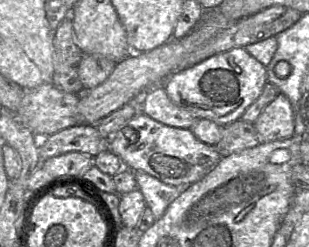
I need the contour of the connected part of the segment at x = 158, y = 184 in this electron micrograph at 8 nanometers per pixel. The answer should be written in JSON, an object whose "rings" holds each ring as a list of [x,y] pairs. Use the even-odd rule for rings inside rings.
{"rings":[[[132,171],[137,182],[137,189],[143,194],[146,206],[155,220],[160,219],[167,207],[188,186],[171,186],[142,171]]]}

